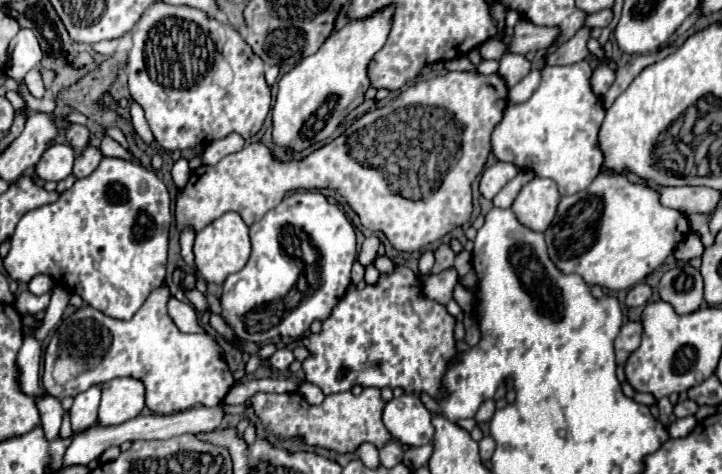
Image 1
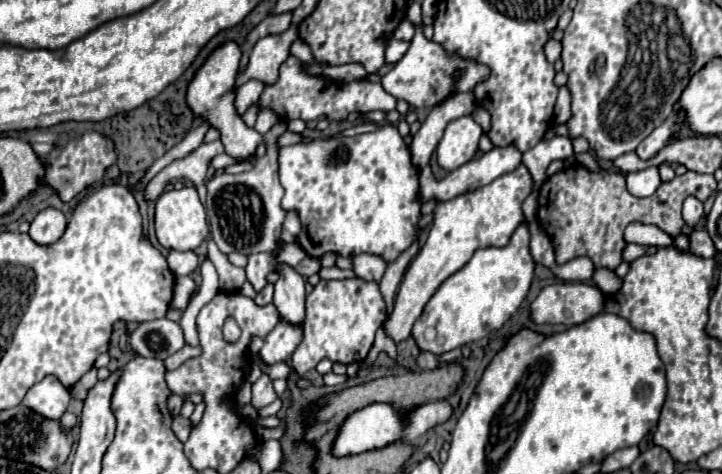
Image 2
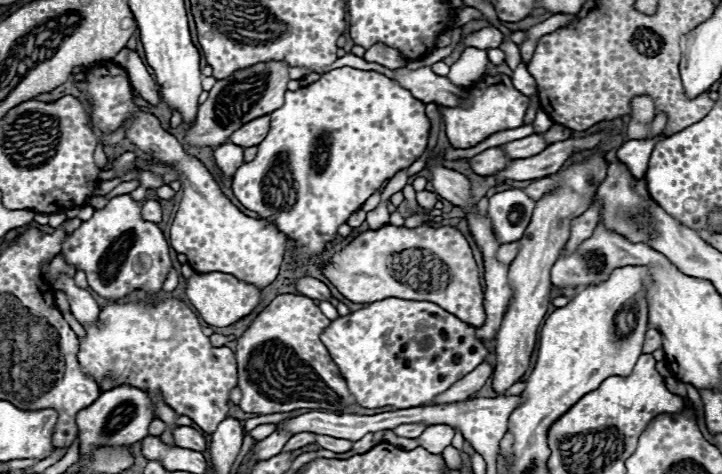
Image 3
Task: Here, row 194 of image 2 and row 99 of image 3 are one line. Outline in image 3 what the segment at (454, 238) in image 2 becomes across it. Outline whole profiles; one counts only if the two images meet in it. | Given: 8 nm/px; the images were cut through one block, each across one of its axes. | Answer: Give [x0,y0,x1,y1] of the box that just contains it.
[442,74,530,148]

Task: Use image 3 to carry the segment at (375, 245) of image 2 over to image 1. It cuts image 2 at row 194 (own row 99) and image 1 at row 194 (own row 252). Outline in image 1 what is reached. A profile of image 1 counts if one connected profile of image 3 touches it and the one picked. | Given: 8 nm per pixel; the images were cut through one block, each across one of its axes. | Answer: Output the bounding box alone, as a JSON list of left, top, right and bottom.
[220,192,358,344]

